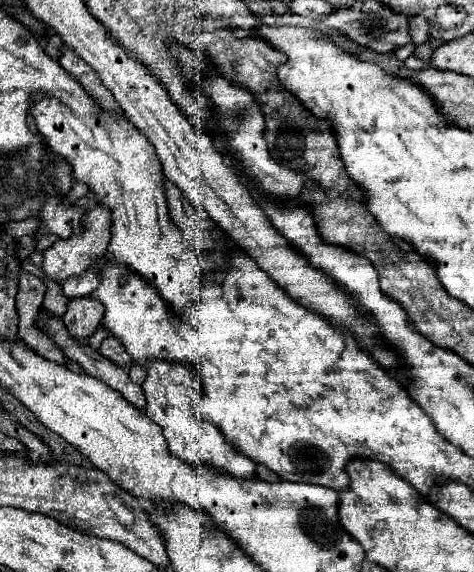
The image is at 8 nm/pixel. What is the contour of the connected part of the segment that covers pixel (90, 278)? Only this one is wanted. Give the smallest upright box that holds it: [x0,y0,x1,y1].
[62,269,98,299]

